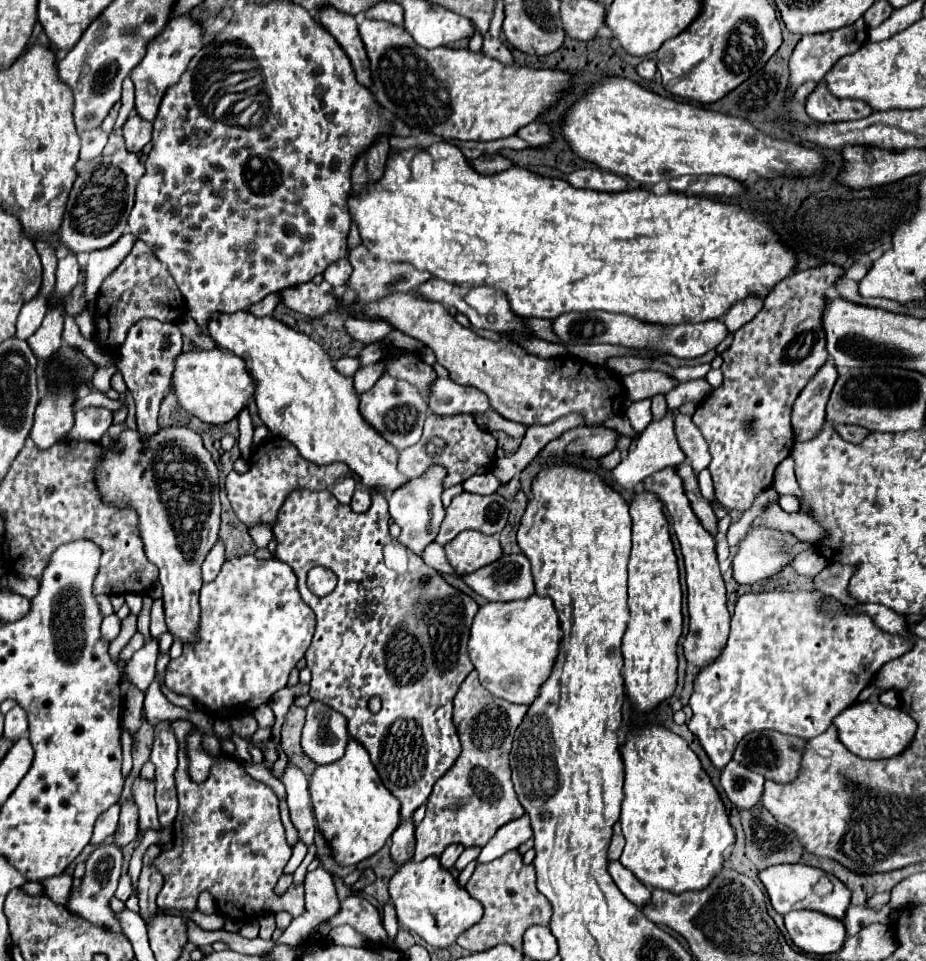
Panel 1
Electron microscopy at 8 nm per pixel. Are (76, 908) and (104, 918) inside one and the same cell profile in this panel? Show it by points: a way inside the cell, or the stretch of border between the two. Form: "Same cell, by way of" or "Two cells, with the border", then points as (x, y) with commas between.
Same cell, by way of (90, 907)

